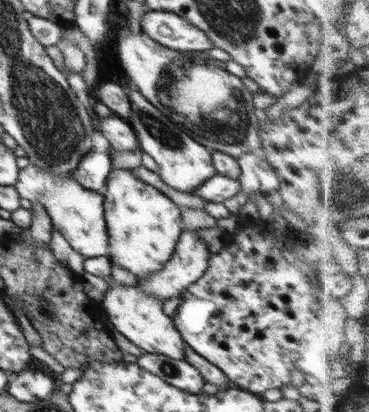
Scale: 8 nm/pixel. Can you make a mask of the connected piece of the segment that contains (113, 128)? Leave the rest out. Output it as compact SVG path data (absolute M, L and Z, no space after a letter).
M110 113L100 114L100 131L114 151L134 151L139 147L135 131L122 119Z

